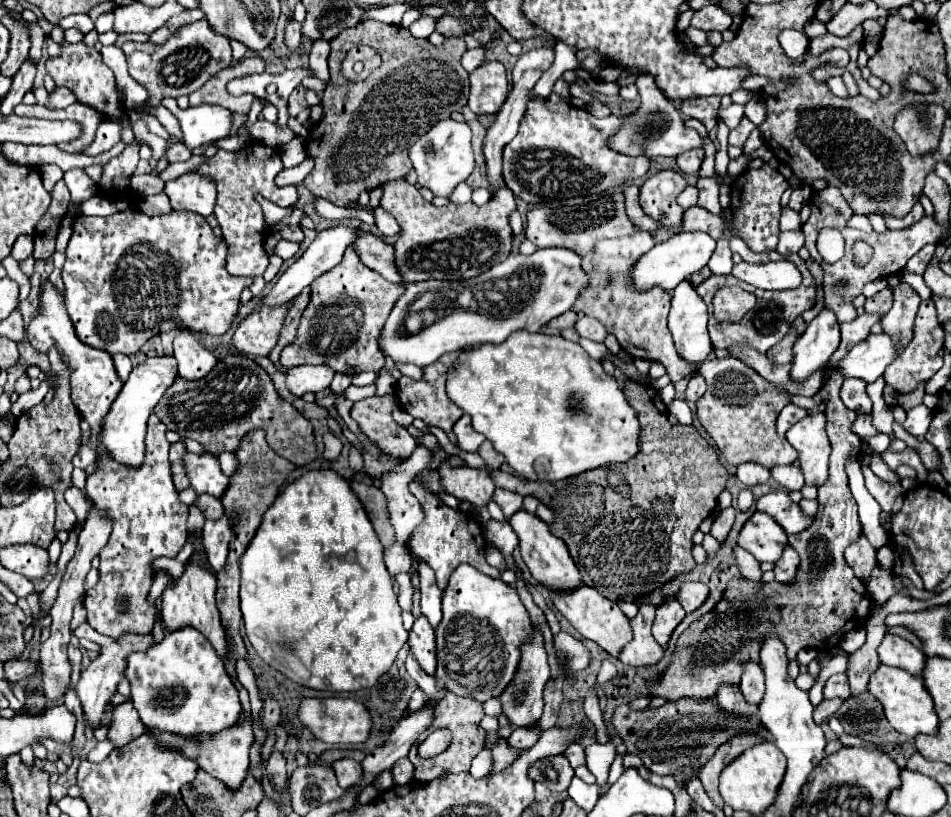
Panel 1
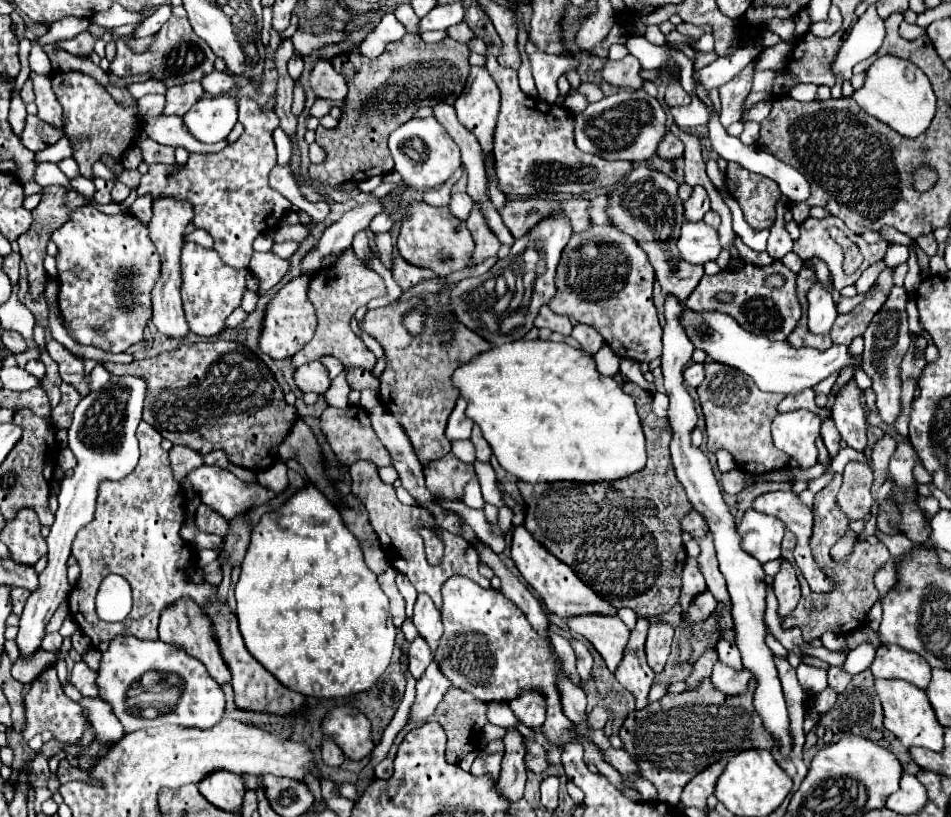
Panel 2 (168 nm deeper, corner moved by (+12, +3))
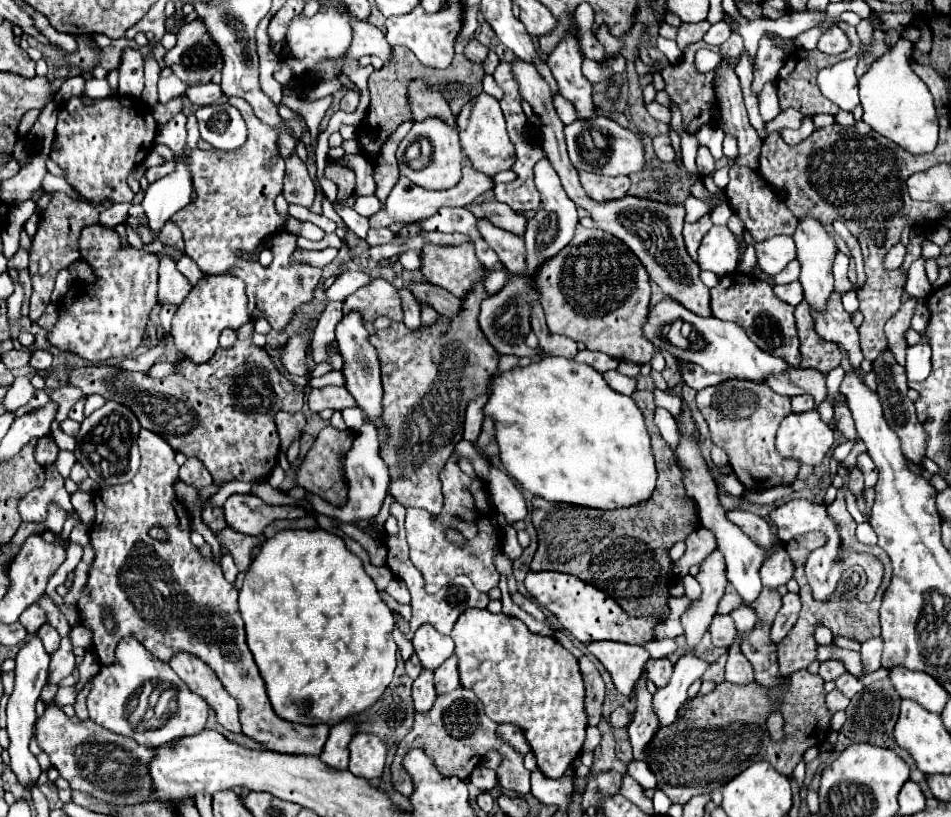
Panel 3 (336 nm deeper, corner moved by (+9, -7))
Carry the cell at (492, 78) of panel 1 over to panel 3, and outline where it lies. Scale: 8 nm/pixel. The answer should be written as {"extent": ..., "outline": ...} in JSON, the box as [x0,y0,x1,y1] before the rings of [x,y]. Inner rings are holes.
{"extent":[458,93,516,177],"outline":[[[482,93],[476,97],[476,101],[470,101],[464,105],[464,109],[458,115],[458,131],[460,131],[460,147],[462,153],[468,157],[470,165],[490,177],[496,173],[510,169],[516,161],[514,145],[508,137],[504,115],[500,109],[500,103],[494,101],[494,97]]]}

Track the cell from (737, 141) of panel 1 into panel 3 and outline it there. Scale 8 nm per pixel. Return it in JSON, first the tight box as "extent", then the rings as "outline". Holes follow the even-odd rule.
{"extent":[752,35,786,93],"outline":[[[768,35],[762,37],[758,55],[756,55],[756,73],[754,73],[754,83],[752,83],[754,93],[760,93],[766,81],[772,81],[778,77],[778,71],[784,65],[784,61],[786,61],[786,53],[774,41],[774,37],[768,37]]]}

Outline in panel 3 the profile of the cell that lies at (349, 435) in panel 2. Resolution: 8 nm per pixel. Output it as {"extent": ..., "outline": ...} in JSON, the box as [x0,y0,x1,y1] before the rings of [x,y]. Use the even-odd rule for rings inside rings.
{"extent":[296,425,354,505],"outline":[[[332,425],[322,429],[314,445],[302,459],[302,465],[296,469],[296,485],[306,489],[308,493],[322,497],[332,505],[342,505],[342,501],[346,501],[346,483],[342,481],[342,473],[340,473],[340,465],[344,463],[340,455],[346,455],[346,449],[350,449],[352,439],[354,439],[354,433],[350,431],[336,431]]]}

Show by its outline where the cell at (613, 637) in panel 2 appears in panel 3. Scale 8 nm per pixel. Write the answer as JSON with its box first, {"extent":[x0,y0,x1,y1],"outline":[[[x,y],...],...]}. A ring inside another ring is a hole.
{"extent":[586,641,650,697],"outline":[[[596,641],[586,649],[606,667],[620,695],[630,697],[640,675],[646,671],[650,653],[638,645],[618,645],[614,641]]]}

